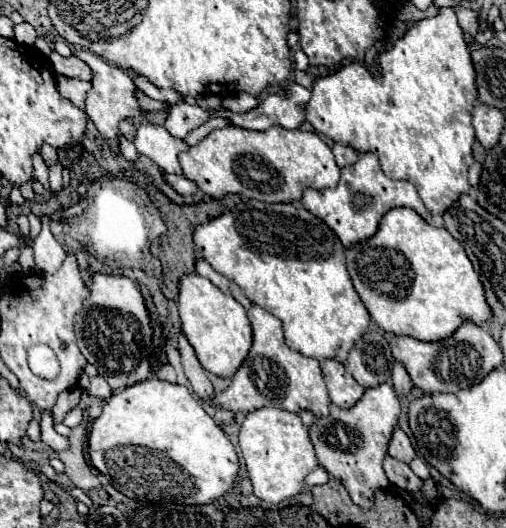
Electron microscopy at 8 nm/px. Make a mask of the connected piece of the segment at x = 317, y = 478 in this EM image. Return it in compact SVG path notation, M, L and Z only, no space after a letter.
M318 466L314 472L310 472L308 474L308 478L306 478L306 482L304 482L304 486L306 486L306 490L308 488L312 488L312 486L316 486L316 484L326 484L328 482L328 472L322 468L322 466Z

